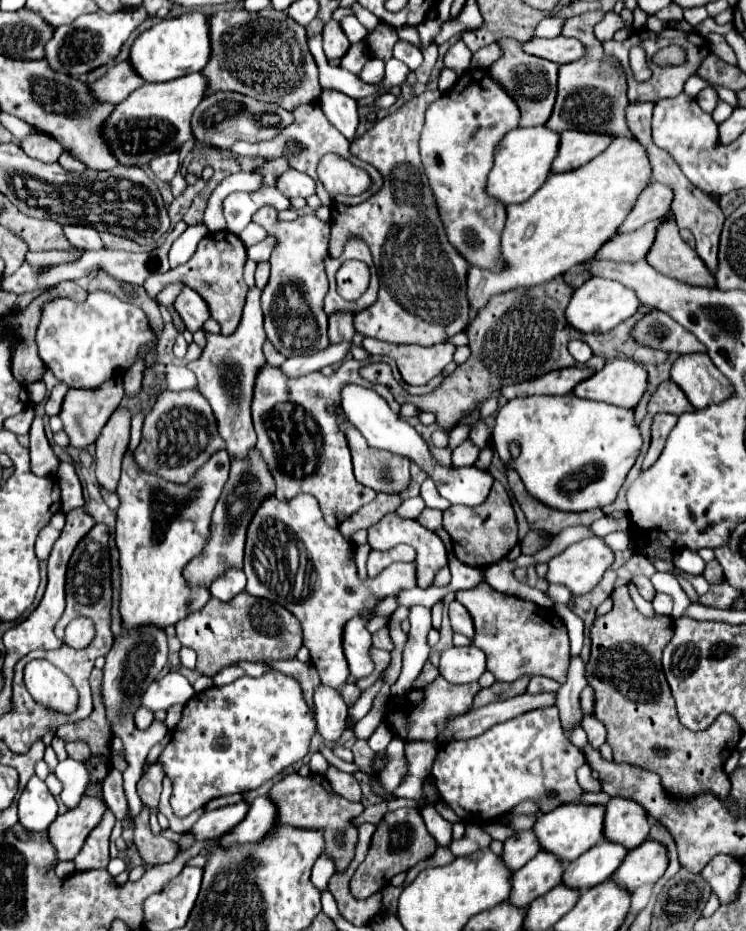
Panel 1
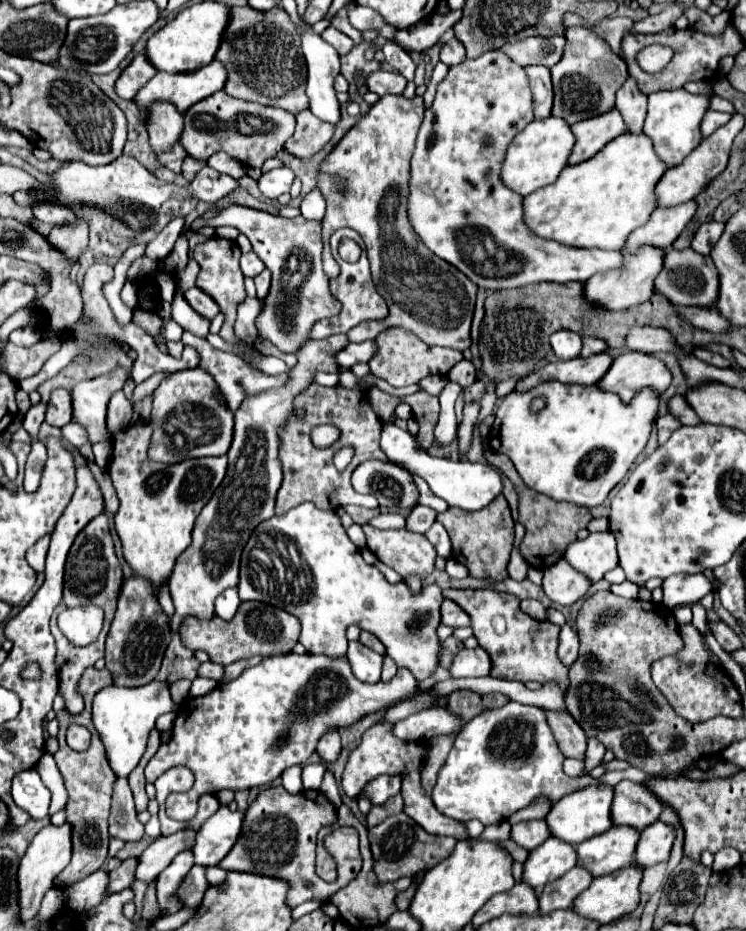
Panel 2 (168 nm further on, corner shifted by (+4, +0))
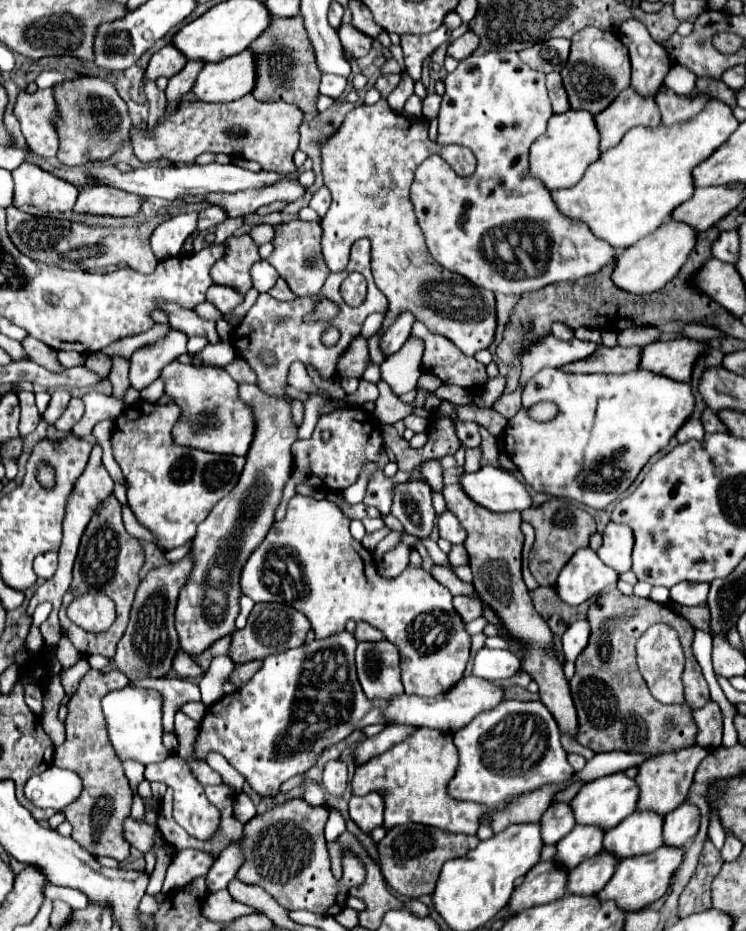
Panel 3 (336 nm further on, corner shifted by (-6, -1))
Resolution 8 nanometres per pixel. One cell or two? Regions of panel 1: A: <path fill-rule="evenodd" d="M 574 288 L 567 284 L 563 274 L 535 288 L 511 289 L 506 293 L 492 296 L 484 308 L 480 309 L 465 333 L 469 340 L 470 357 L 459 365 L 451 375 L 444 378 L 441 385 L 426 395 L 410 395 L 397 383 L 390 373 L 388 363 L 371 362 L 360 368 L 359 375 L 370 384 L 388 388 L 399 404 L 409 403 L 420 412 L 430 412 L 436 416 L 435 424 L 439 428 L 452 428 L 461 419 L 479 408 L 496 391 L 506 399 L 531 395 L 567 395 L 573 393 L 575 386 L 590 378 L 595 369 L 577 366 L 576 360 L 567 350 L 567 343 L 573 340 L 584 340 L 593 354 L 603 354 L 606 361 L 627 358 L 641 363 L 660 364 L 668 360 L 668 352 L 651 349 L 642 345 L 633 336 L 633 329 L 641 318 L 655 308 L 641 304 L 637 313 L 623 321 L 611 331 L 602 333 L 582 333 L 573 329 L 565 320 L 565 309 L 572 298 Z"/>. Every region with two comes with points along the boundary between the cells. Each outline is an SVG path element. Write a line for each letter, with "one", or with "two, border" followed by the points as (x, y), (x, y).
A: two, border (576, 364), (564, 368), (555, 368), (536, 378), (508, 384), (501, 391)

